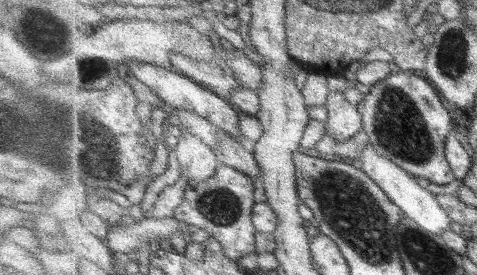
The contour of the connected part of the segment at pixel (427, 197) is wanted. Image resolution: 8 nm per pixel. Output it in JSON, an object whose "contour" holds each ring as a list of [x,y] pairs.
{"contour":[[[370,143],[362,151],[359,160],[362,163],[361,168],[376,183],[382,186],[382,189],[392,198],[392,201],[396,202],[396,205],[399,205],[403,209],[405,217],[410,219],[410,221],[414,221],[424,232],[439,237],[444,235],[446,230],[451,229],[454,219],[450,217],[450,211],[440,203],[438,195],[425,189],[418,183],[418,178],[415,178],[416,175],[410,173],[395,161],[390,160],[390,158],[384,157],[384,154],[380,154]]]}

